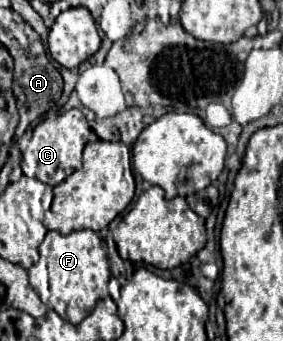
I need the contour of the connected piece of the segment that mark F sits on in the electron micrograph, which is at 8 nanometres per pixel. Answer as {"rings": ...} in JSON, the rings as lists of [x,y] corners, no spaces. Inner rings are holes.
{"rings":[[[79,230],[71,234],[49,232],[39,246],[39,262],[29,268],[29,282],[39,294],[41,302],[55,310],[63,320],[79,324],[99,300],[107,298],[107,284],[111,278],[107,254],[101,238],[93,230]]]}

